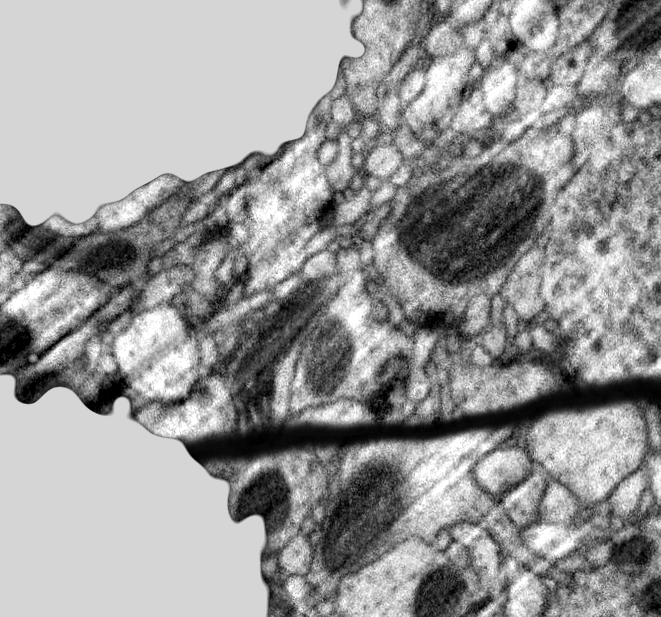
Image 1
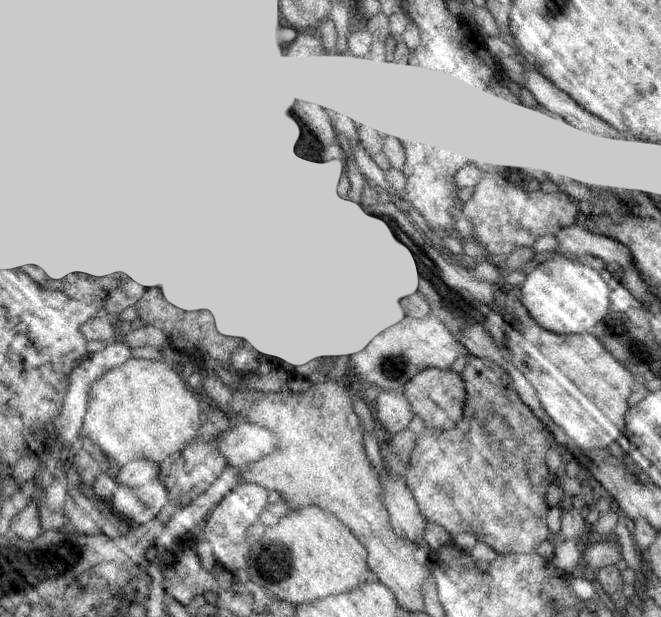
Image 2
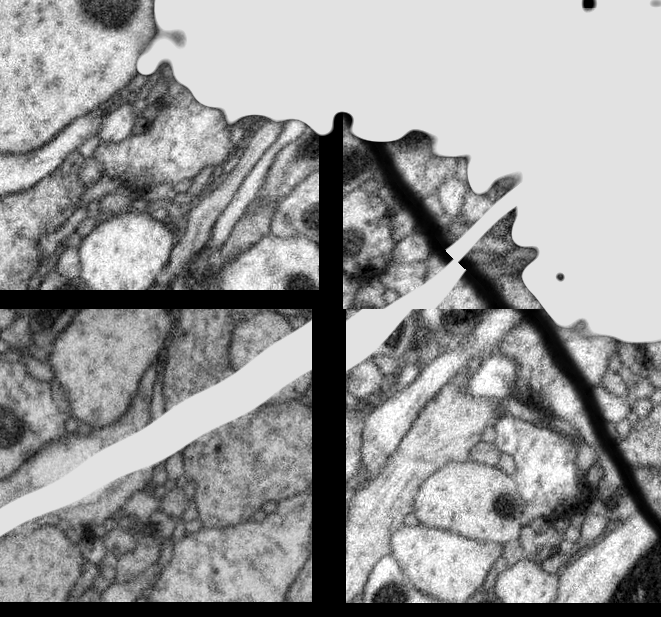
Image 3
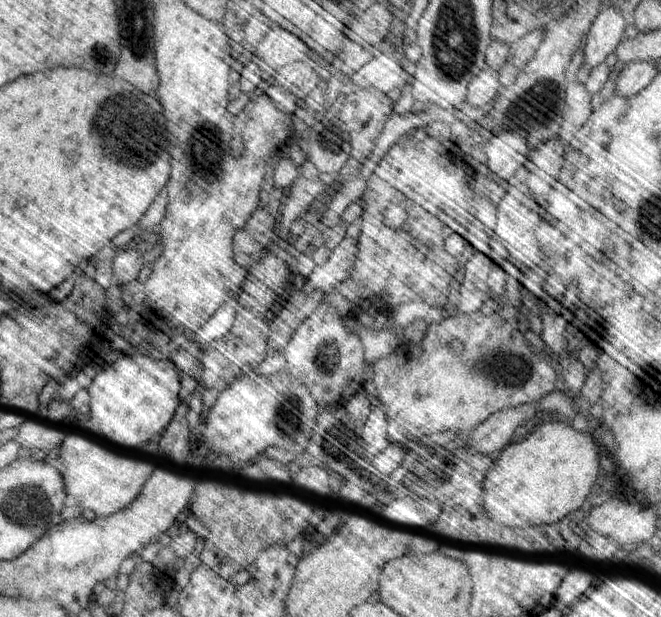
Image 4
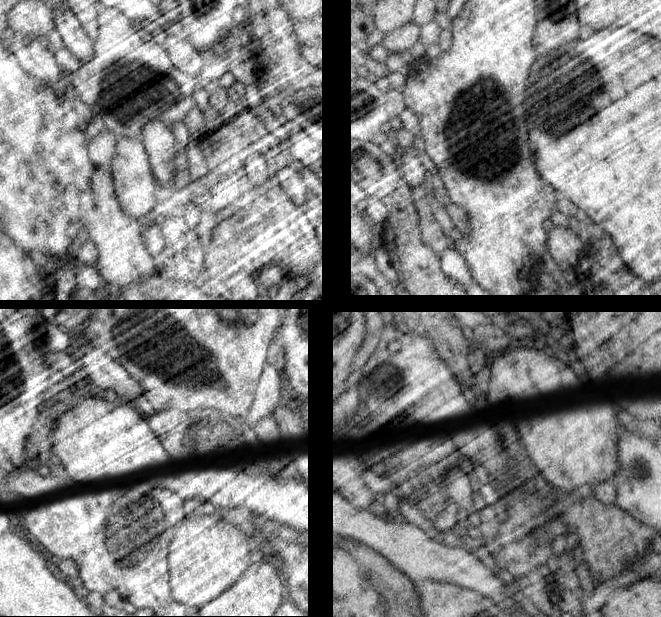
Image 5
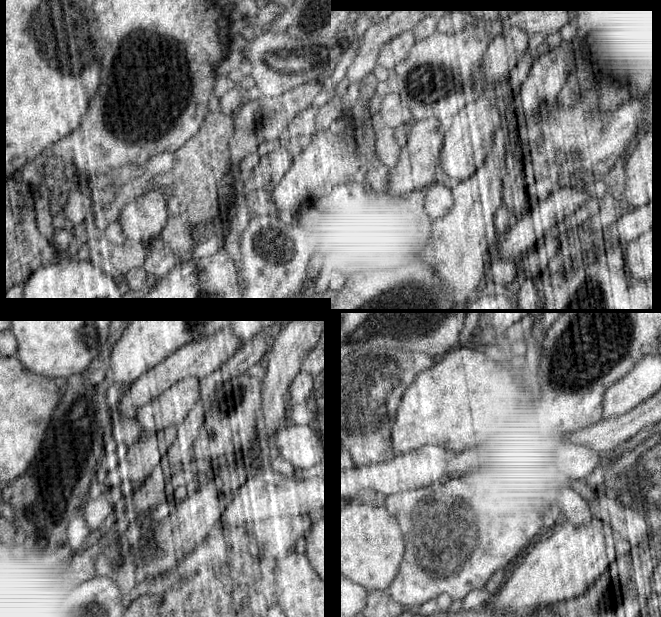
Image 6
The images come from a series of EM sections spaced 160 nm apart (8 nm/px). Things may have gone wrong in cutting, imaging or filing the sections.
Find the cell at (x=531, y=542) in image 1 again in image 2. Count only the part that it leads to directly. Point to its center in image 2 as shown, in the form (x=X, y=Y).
(x=140, y=504)

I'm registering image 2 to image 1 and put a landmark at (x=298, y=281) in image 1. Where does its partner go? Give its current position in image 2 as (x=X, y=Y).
(x=419, y=234)

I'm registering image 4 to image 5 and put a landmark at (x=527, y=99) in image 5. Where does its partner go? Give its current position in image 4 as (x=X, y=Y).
(x=156, y=135)

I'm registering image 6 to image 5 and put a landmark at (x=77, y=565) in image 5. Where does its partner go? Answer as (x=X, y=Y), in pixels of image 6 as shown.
(x=493, y=562)

